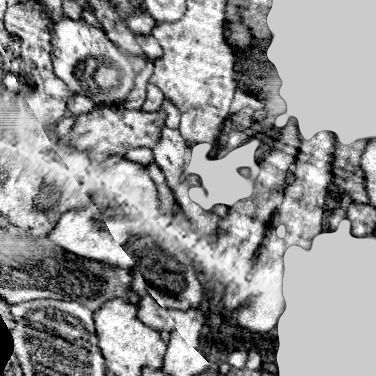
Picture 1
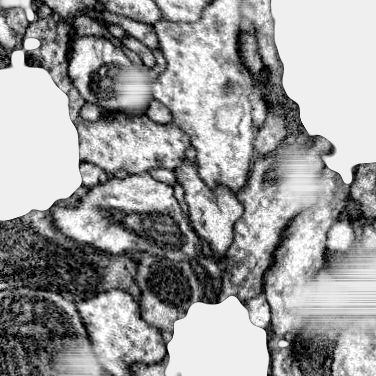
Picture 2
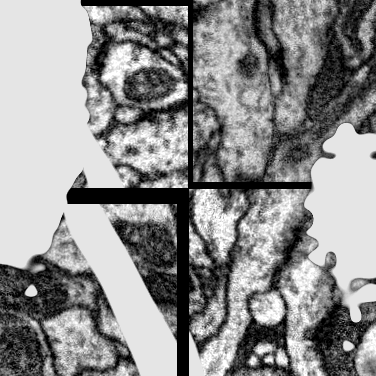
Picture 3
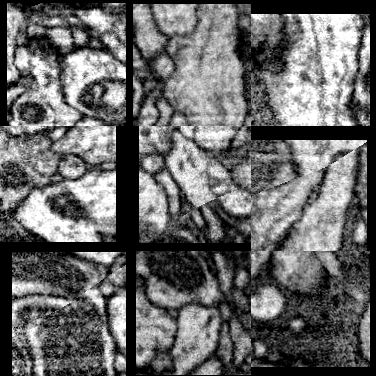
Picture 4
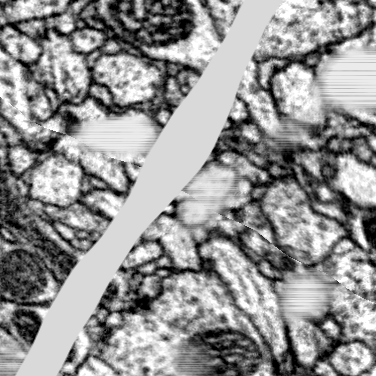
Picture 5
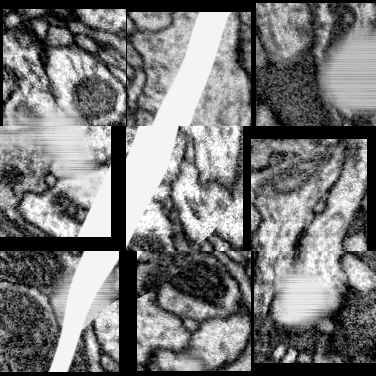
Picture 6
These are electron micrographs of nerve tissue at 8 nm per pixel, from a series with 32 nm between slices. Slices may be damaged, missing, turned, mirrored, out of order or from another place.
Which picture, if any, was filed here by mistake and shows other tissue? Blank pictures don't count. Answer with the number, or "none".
5

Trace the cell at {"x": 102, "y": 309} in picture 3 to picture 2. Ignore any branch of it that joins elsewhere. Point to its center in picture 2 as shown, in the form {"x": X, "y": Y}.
{"x": 171, "y": 296}

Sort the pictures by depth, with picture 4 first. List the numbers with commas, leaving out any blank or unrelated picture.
4, 1, 6, 2, 3

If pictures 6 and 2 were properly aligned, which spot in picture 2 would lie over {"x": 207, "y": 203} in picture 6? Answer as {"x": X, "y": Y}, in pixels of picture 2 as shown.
{"x": 209, "y": 193}

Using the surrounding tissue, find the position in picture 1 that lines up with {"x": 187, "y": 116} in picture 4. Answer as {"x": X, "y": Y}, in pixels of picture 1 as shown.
{"x": 177, "y": 98}

